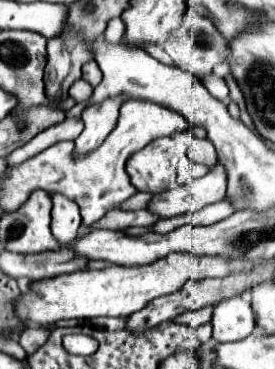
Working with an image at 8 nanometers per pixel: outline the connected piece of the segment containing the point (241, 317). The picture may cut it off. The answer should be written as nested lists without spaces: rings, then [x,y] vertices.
[[[241,296],[219,302],[213,306],[211,326],[215,342],[237,342],[247,338],[255,330],[255,314],[251,304]]]

